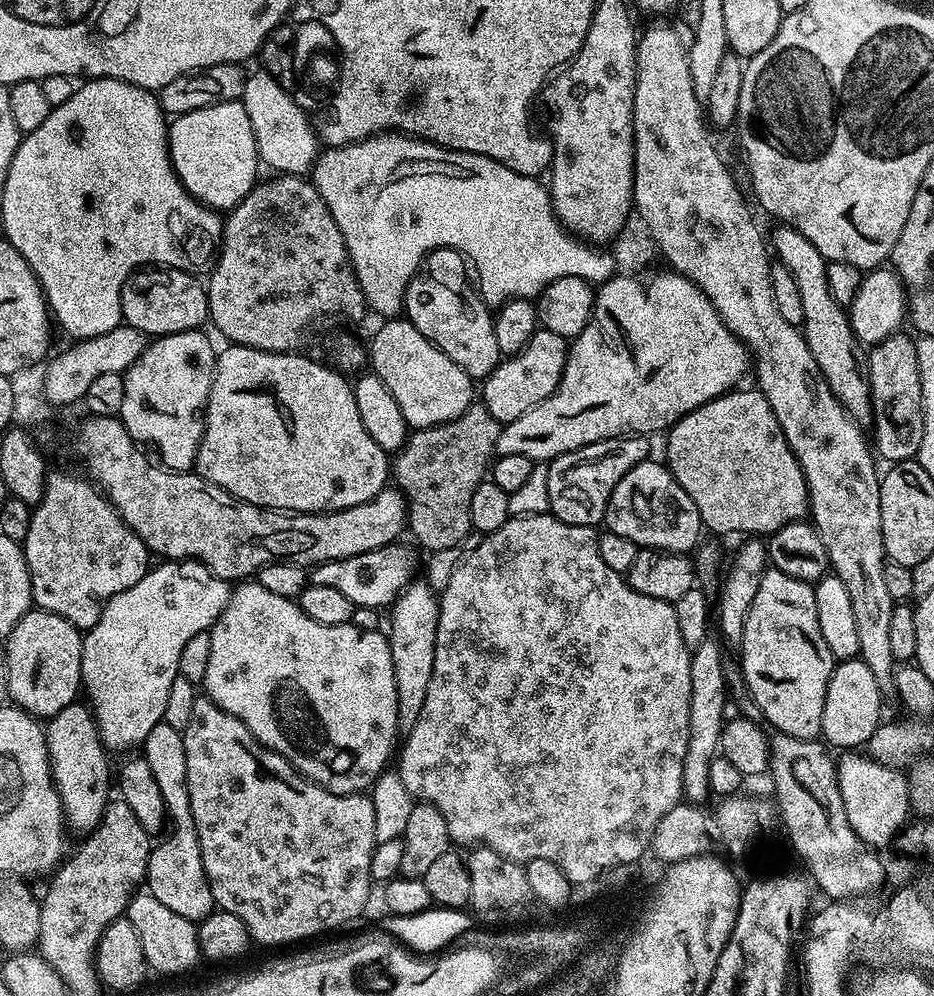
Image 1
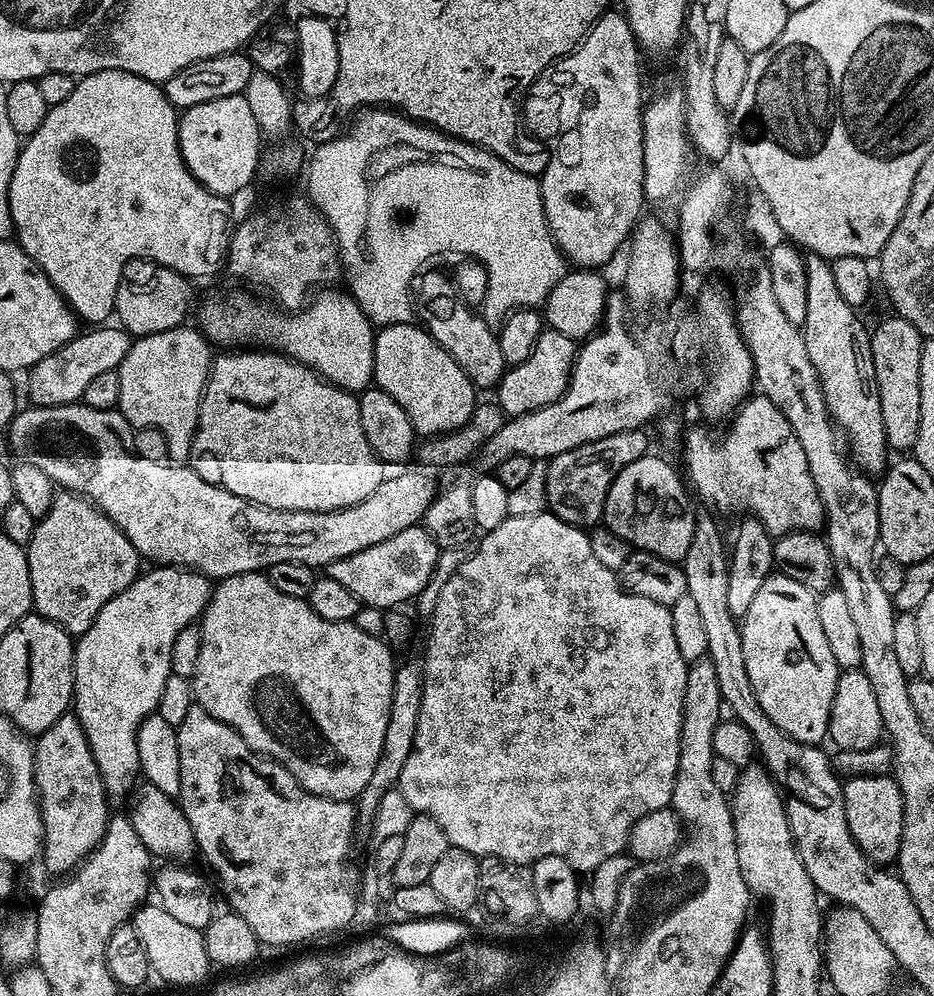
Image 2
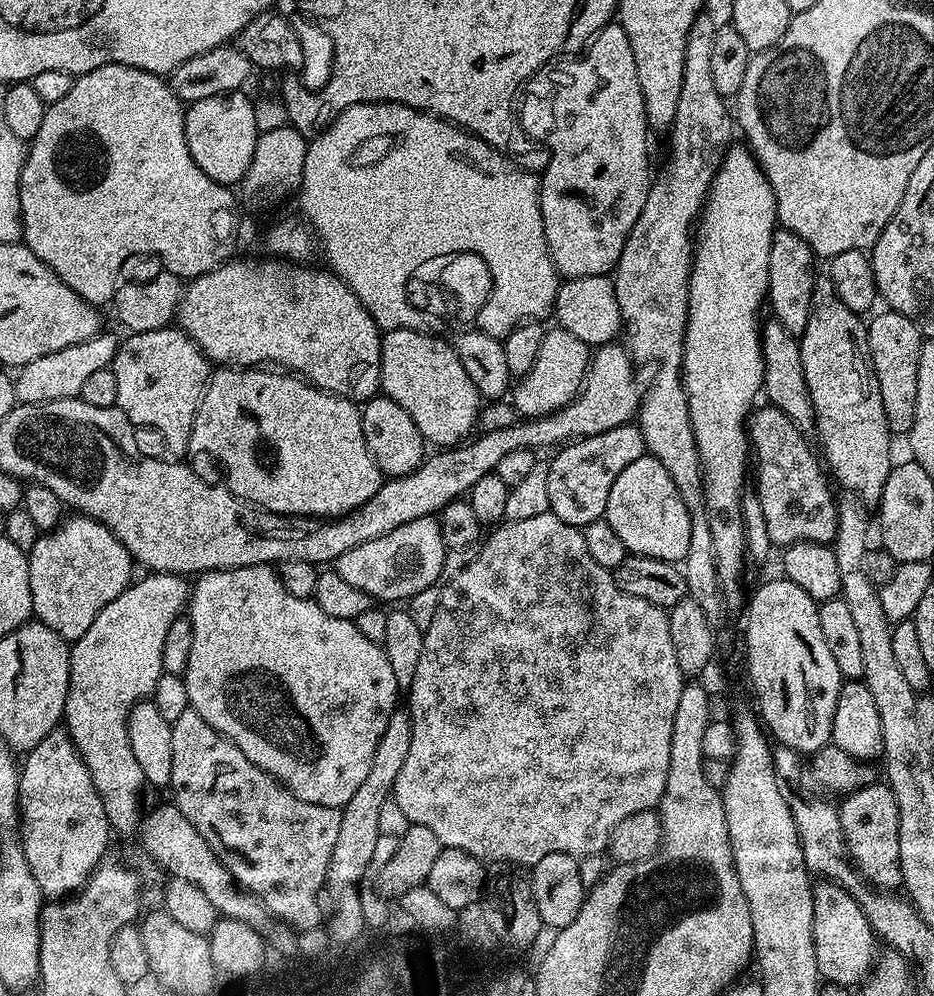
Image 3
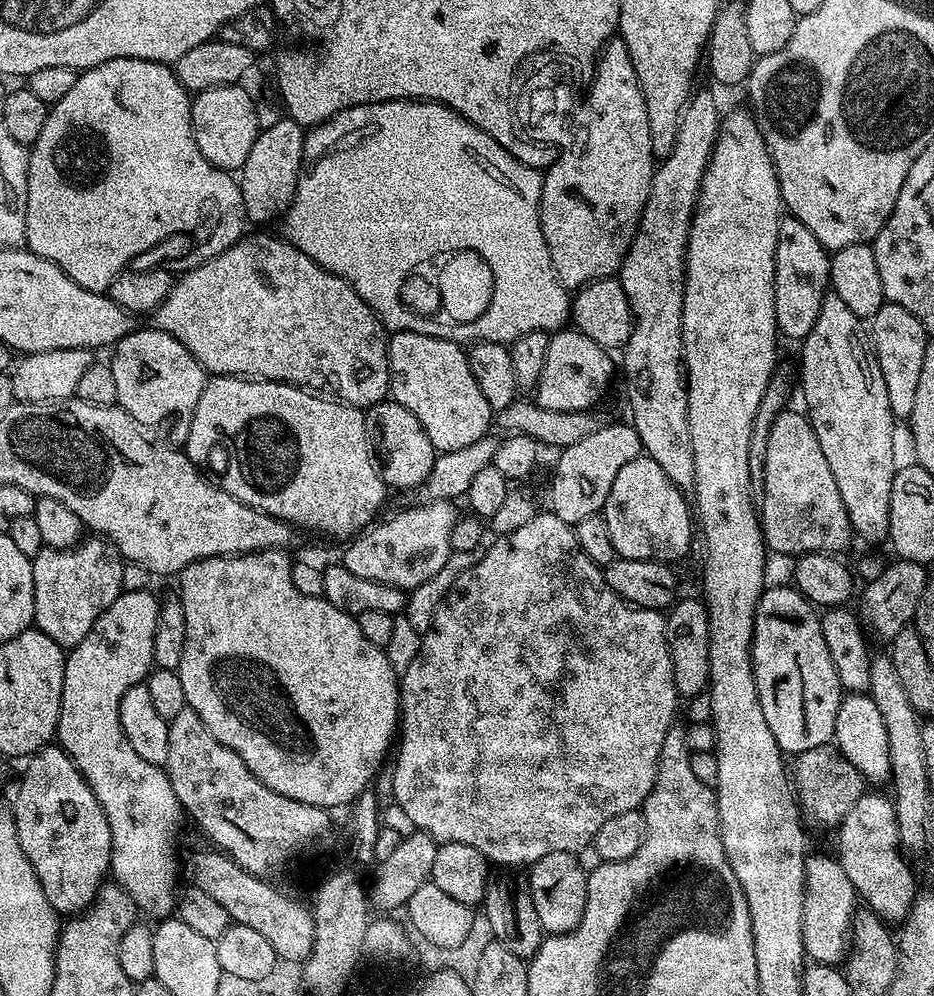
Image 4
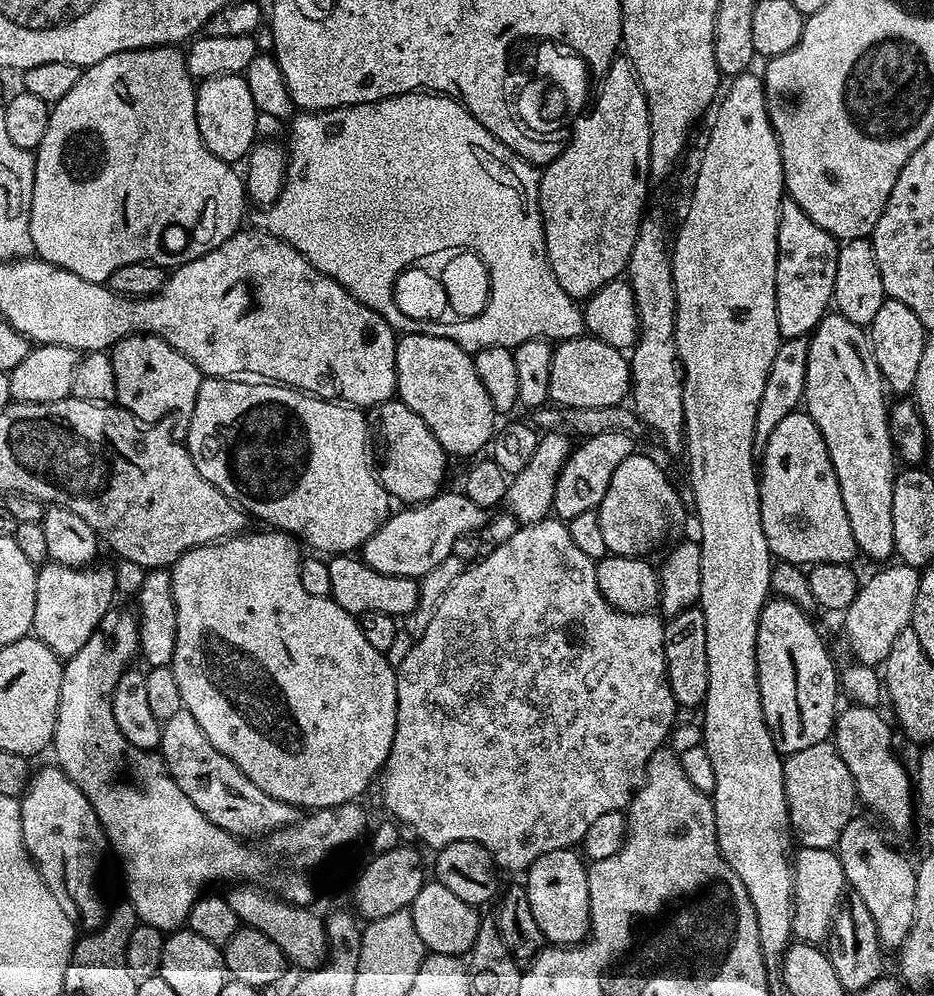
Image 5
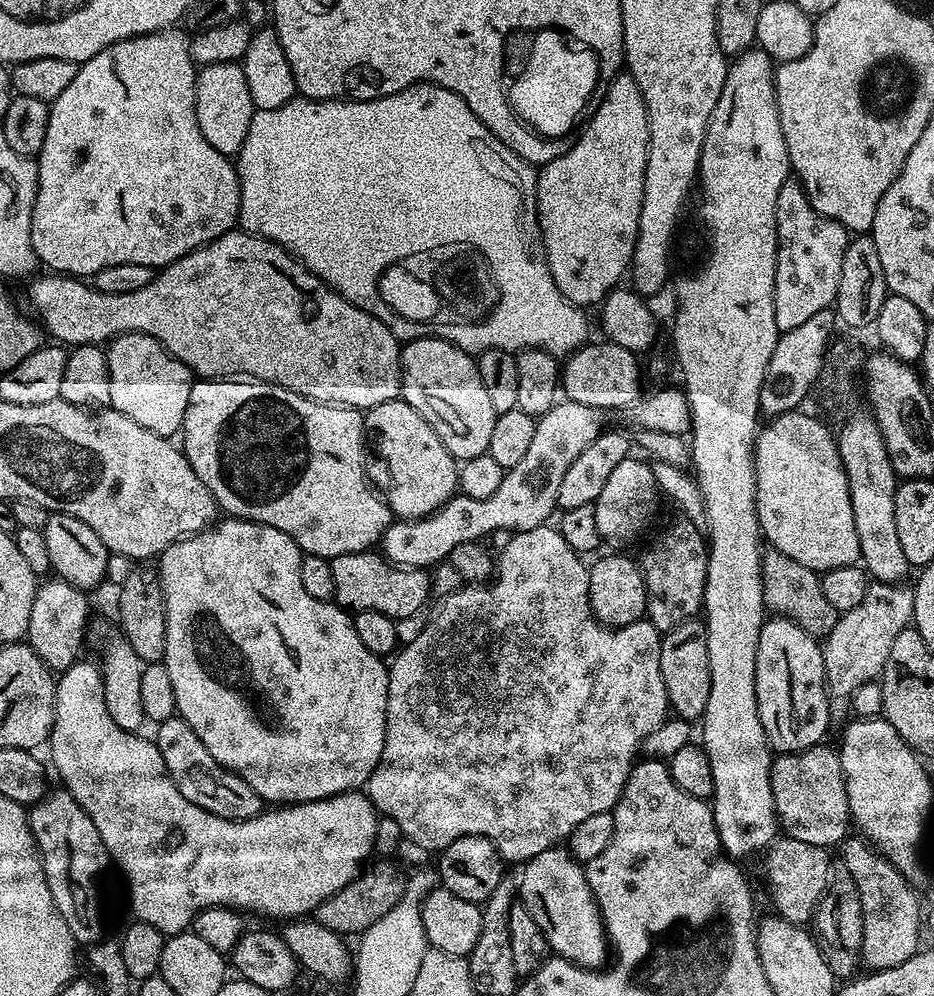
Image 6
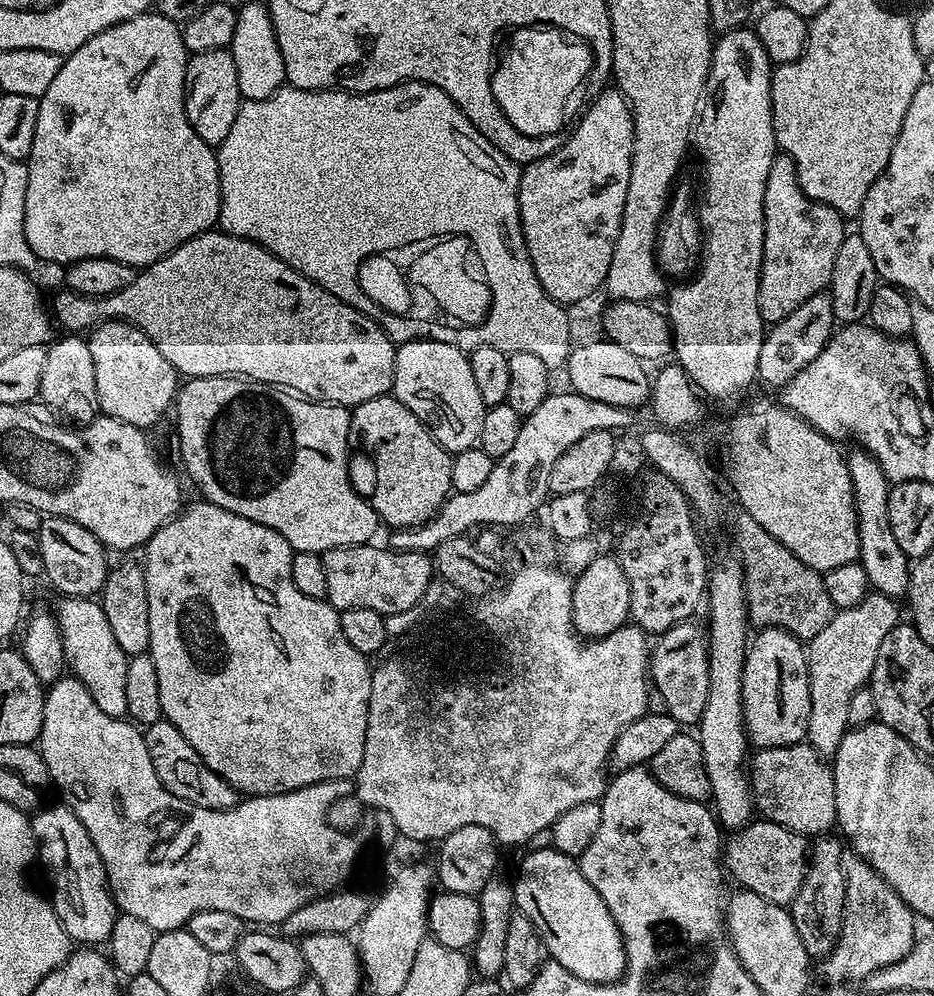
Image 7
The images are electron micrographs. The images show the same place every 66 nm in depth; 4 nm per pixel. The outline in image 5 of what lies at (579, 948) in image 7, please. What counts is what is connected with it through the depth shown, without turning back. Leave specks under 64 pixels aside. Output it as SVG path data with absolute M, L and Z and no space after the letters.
M563 848L542 854L526 869L527 876L530 910L534 910L534 922L538 922L545 941L552 946L581 943L587 937L590 918L588 870L581 853Z

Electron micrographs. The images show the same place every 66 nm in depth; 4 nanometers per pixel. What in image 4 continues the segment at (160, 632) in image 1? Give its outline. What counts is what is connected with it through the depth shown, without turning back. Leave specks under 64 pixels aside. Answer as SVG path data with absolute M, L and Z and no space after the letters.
M125 590L119 598L110 602L98 622L90 626L90 634L86 634L86 638L82 638L82 642L78 642L78 646L67 653L55 739L72 759L82 778L86 778L90 790L94 790L94 798L98 798L106 814L112 839L111 879L124 888L126 894L130 894L143 915L145 912L155 918L168 918L173 915L178 899L176 848L172 845L172 839L180 832L182 809L174 794L174 786L170 786L168 781L167 771L159 764L146 762L146 758L135 752L134 746L126 742L120 721L122 694L131 684L145 683L154 667L152 651L159 613L160 600L154 593Z

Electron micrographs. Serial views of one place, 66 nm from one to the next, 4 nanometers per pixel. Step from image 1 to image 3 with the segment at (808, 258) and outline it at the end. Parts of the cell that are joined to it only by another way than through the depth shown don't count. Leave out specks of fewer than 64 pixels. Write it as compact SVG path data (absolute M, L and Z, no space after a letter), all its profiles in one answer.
M826 274L816 277L810 322L798 339L802 374L812 403L814 436L824 447L823 463L833 477L840 479L845 493L857 496L865 505L879 505L886 478L894 467L894 433L888 428L886 410L882 410L865 321L838 298L834 282Z

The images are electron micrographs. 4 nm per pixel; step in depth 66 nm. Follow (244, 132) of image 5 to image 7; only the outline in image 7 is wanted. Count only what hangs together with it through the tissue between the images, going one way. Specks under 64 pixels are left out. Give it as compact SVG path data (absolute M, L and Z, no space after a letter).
M220 49L214 52L201 52L195 57L194 67L190 72L188 90L188 115L192 117L192 125L207 144L219 146L236 131L236 125L242 115L242 93L240 91L240 74L235 55L231 51Z

